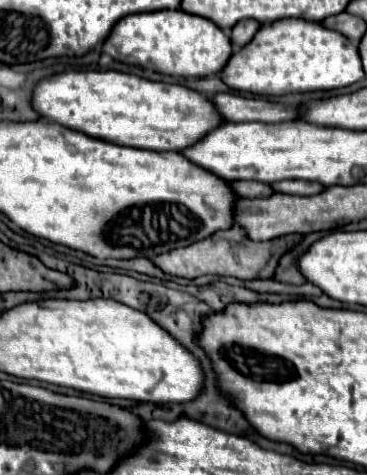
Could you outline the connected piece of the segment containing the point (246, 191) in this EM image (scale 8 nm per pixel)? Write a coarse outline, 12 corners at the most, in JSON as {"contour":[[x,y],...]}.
{"contour":[[231,181],[237,197],[269,197],[273,189],[261,181]]}

